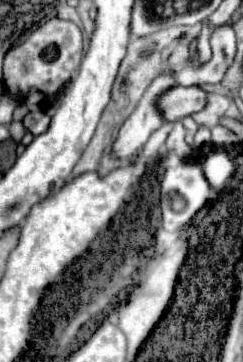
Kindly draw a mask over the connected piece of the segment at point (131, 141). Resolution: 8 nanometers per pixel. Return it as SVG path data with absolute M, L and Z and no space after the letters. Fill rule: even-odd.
M171 71L161 73L157 79L151 81L151 85L145 89L139 105L131 113L131 117L123 123L119 137L113 145L113 155L117 159L129 159L133 153L137 153L153 131L157 131L163 125L163 113L159 109L159 99L163 93L173 89L175 75Z

